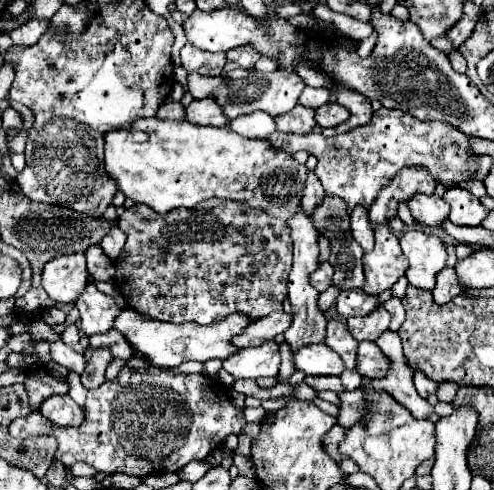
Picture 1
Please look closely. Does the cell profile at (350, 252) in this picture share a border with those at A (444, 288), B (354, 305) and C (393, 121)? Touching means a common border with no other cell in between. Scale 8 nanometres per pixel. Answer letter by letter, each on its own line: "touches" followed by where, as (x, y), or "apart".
A: apart
B: touches (351, 289)
C: touches (341, 201)

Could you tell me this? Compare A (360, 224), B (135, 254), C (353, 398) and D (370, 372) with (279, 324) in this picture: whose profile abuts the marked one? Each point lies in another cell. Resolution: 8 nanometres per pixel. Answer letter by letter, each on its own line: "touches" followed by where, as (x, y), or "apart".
A: apart
B: touches (269, 314)
C: apart
D: apart

